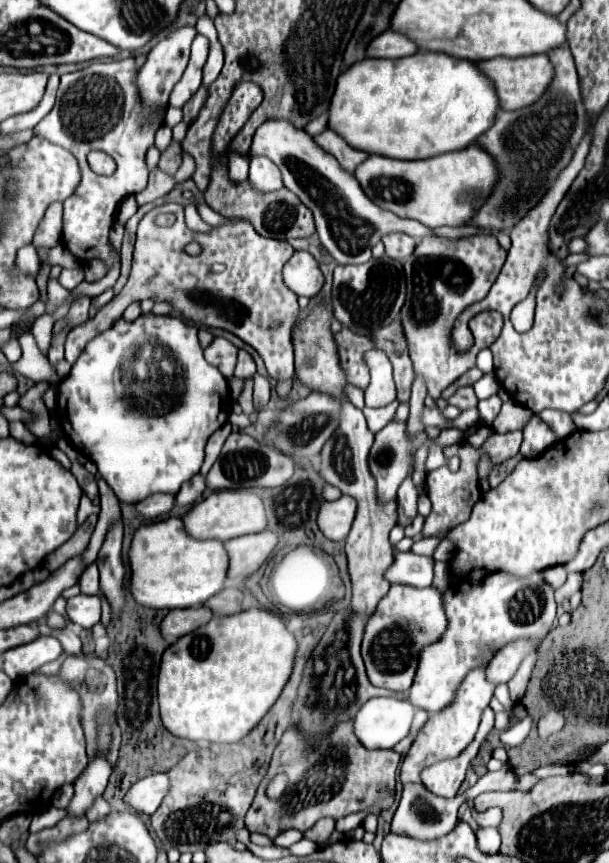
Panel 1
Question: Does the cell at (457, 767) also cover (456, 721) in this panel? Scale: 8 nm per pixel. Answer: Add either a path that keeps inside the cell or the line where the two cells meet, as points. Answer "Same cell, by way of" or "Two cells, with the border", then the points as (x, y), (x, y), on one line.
Two cells, with the border (422, 784), (421, 774), (425, 768), (459, 757), (464, 752), (464, 749), (468, 748), (468, 745), (474, 740), (479, 729), (483, 712), (489, 707)

